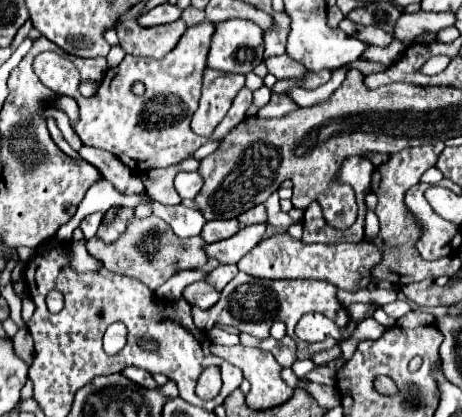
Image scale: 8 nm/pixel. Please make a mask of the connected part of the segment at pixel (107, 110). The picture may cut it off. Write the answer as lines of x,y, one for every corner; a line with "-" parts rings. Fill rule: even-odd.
210,22
190,26
178,46
162,60
126,56
116,68
106,72
96,96
86,98
82,94
74,94
80,108
80,120
72,130
78,134
82,144
112,152
136,174
152,168
166,168
190,158
208,140
190,130
190,118
198,108
206,54
214,30
216,26
-
138,80
146,86
142,96
136,96
130,90

